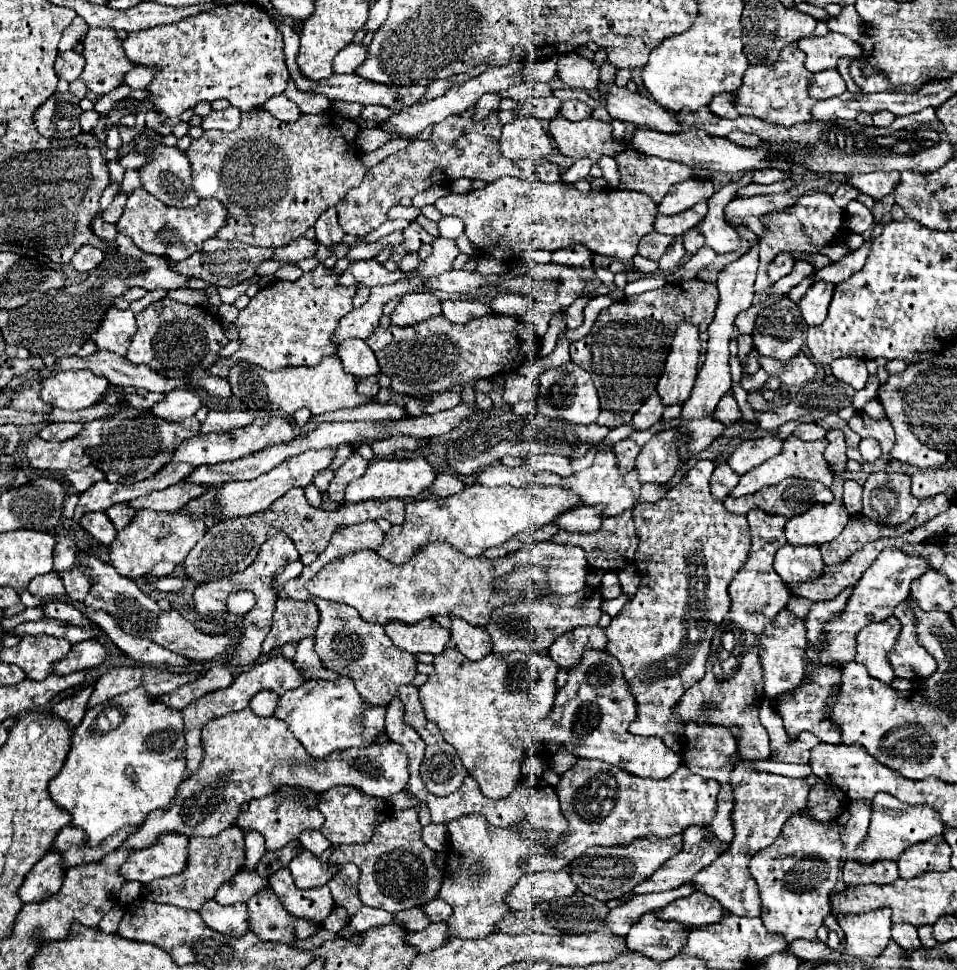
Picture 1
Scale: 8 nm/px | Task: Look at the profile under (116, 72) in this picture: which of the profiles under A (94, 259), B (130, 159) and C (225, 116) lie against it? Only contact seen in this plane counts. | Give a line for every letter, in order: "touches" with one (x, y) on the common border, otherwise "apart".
A: apart
B: apart
C: apart

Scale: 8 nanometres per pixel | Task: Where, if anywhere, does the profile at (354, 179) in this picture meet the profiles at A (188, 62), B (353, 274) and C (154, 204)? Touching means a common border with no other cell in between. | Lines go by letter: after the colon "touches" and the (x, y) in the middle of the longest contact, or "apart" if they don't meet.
A: touches (252, 109)
B: apart
C: touches (223, 207)

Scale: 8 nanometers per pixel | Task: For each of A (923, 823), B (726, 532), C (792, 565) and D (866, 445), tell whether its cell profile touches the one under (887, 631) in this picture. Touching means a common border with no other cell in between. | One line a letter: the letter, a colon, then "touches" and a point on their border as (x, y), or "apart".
A: apart
B: apart
C: apart
D: apart

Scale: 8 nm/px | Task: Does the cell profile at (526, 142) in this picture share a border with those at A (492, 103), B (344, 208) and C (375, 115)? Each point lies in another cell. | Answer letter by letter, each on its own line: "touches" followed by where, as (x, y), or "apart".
A: apart
B: touches (498, 145)
C: apart

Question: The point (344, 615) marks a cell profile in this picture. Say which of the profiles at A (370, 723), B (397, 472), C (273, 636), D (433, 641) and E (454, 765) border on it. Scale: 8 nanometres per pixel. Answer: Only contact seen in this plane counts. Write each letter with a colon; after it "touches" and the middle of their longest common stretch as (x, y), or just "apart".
A: touches (359, 692)
B: apart
C: touches (317, 611)
D: touches (394, 643)
E: touches (401, 686)

